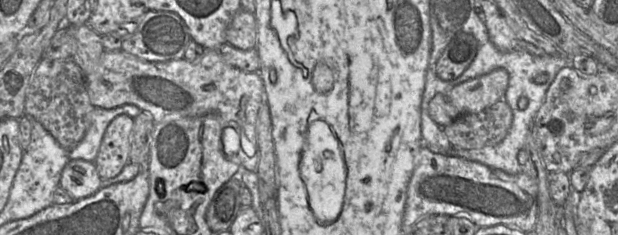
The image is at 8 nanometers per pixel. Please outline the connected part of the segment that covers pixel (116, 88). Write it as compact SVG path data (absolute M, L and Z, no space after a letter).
M219 49L206 50L198 62L185 58L150 62L122 50L104 51L95 67L85 73L85 83L95 108L135 105L150 113L155 124L164 120L220 114L227 127L240 135L240 150L230 157L235 158L243 170L257 171L260 150L256 125L259 109L266 101L263 80L259 72L245 72L227 63Z

